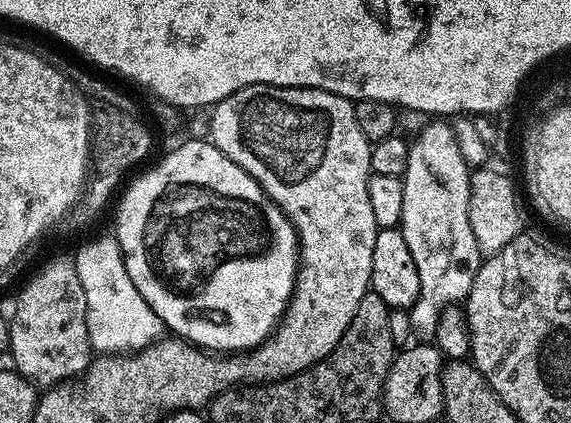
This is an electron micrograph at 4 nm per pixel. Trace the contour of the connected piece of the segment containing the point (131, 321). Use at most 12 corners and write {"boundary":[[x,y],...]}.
{"boundary":[[113,233],[73,255],[95,351],[163,337]]}

